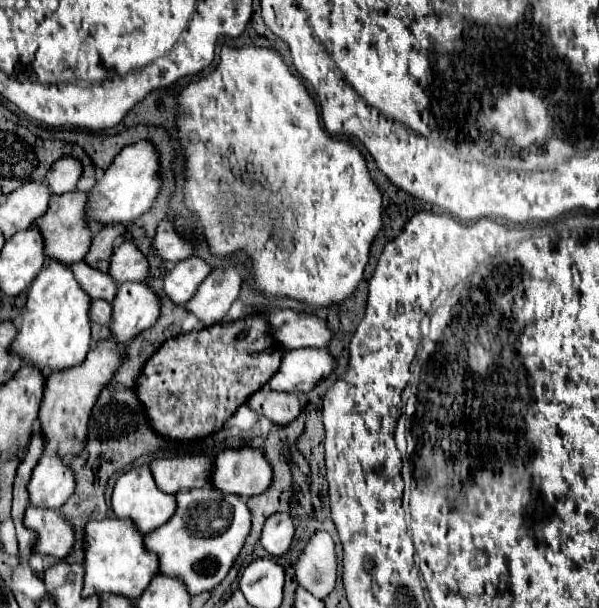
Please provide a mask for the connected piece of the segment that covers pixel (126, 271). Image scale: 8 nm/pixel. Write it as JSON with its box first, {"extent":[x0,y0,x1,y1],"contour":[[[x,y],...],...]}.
{"extent":[110,241,148,283],"contour":[[[124,241],[114,249],[114,255],[110,261],[110,275],[116,279],[116,283],[146,279],[148,259],[136,247],[134,241]]]}

